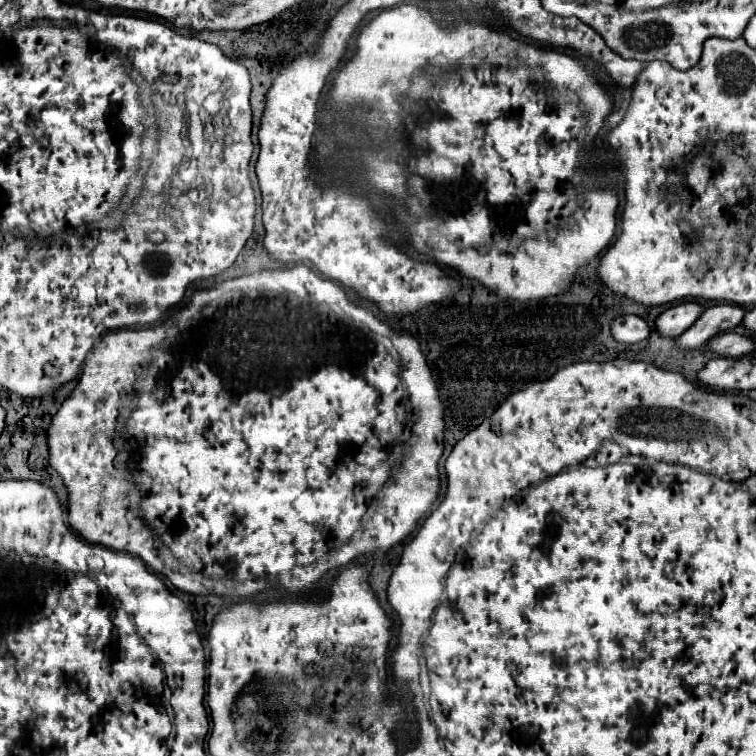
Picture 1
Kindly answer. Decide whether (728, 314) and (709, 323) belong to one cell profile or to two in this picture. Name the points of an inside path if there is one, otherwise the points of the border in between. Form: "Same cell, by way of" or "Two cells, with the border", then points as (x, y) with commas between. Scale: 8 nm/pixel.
Same cell, by way of (718, 315)

